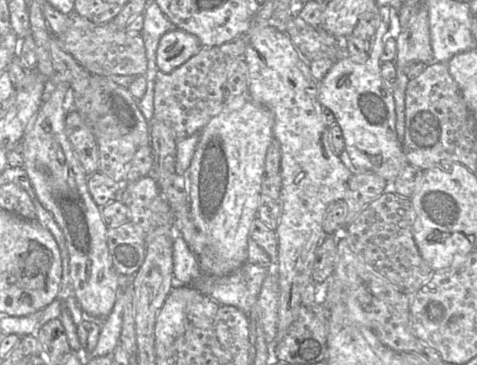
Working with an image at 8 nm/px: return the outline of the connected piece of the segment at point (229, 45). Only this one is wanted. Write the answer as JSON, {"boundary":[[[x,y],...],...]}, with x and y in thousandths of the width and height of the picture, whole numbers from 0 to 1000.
{"boundary":[[[520,88],[461,126],[421,132],[354,203],[329,197],[323,219],[323,310],[314,334],[346,334],[363,353],[369,386],[421,362],[468,301],[472,230],[497,175],[514,164],[518,96]]]}

